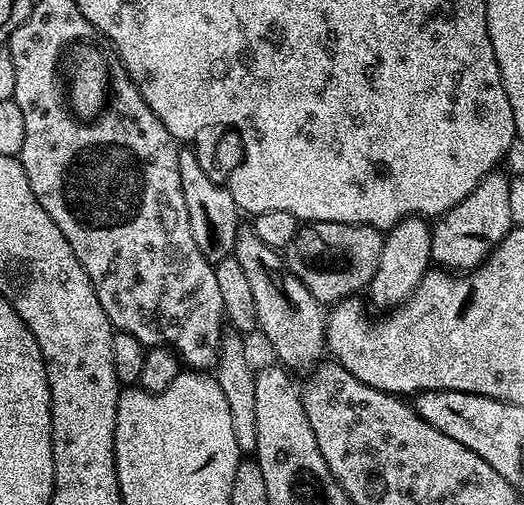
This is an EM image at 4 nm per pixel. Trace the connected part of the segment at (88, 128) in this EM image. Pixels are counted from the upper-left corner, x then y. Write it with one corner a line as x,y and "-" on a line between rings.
119,59
113,60
110,65
110,96
107,98
106,108
103,112
95,119
87,121
69,111
68,119
70,119
70,123
66,121
66,125
62,125
62,145
60,143
58,145
40,145
38,139
44,139
44,137
42,135
38,137
30,129
26,129
26,139
22,139
22,151
18,156
30,179
30,187
34,191
38,203
42,203
42,207
46,207
46,215
50,215
50,219
54,219
54,223
58,223
58,231
62,231
62,235
66,235
66,243
70,243
70,247
74,247
74,251
78,255
78,263
82,263
82,267
94,287
94,295
98,295
98,303
102,303
102,311
106,311
113,330
126,335
134,335
134,339
138,339
138,343
142,343
145,347
171,349
189,370
215,370
217,357
220,354
222,334
226,329
222,295
218,292
218,279
214,265
204,258
202,251
198,251
198,247
194,243
194,235
190,235
190,219
186,219
186,199
182,199
182,179
178,175
178,142
176,138
170,135
170,131
166,131
166,127
162,127
162,119
158,119
158,115
154,115
154,111
150,111
146,99
142,99
138,87
130,79
126,67

